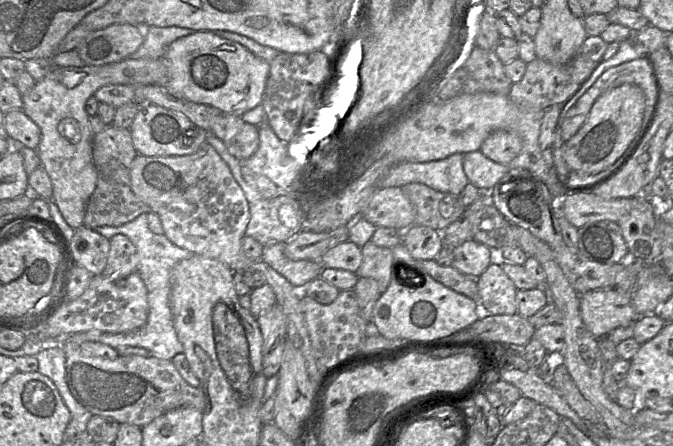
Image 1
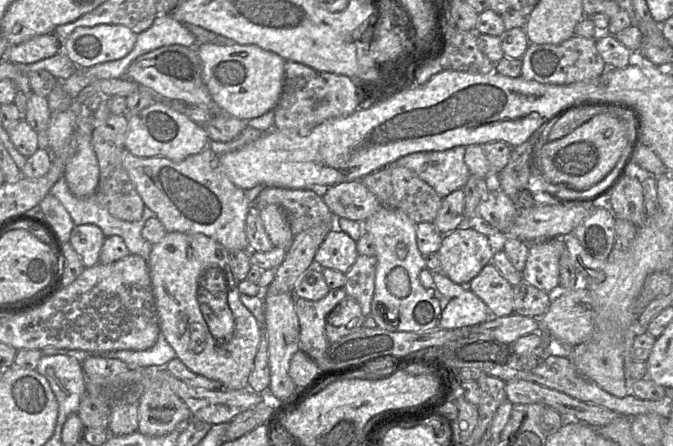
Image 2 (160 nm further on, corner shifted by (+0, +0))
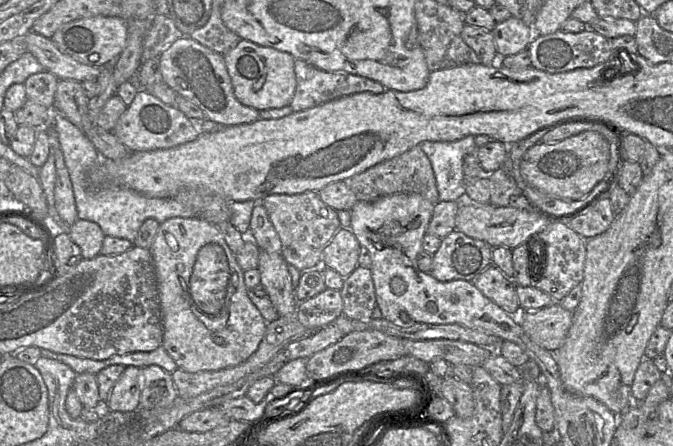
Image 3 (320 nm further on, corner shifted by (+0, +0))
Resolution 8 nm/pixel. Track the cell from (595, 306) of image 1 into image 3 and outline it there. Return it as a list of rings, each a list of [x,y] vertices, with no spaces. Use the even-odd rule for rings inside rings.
[[[559,302],[539,310],[522,311],[518,316],[529,338],[550,352],[563,345],[572,324],[572,312],[564,309]]]

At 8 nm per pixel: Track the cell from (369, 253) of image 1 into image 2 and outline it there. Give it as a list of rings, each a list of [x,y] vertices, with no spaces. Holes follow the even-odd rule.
[[[359,254],[346,273],[346,284],[343,287],[347,296],[354,298],[359,303],[365,317],[369,316],[371,312],[376,264],[376,256]]]

